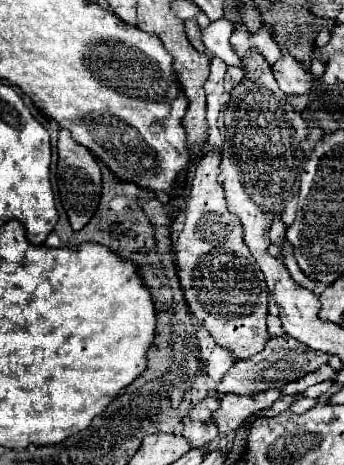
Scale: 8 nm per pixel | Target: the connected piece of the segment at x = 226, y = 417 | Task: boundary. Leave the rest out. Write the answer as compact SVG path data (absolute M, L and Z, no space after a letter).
M264 390L250 396L226 394L220 398L220 410L214 414L214 424L220 432L234 432L254 412L270 408L280 398L280 390Z

